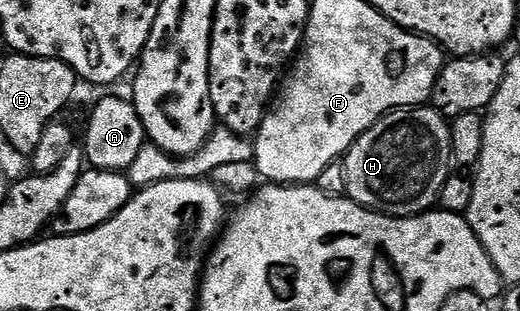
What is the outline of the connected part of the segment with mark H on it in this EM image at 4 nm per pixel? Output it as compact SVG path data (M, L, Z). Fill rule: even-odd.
M432 106L394 108L376 120L357 139L343 157L345 196L364 208L381 211L384 216L420 216L430 211L449 180L449 167L454 167L450 121Z

